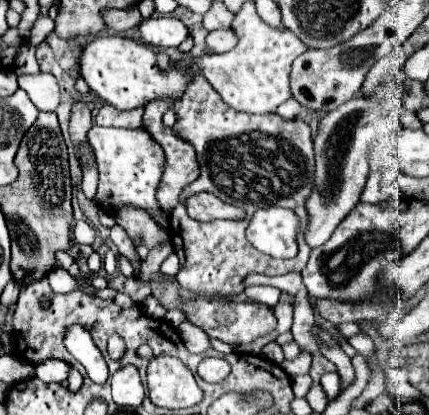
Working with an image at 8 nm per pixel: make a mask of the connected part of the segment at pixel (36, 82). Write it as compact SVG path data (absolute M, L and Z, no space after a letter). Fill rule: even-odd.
M40 73L40 75L18 77L18 85L26 89L32 103L40 111L56 111L58 101L60 101L60 91L58 91L58 83L54 75Z

